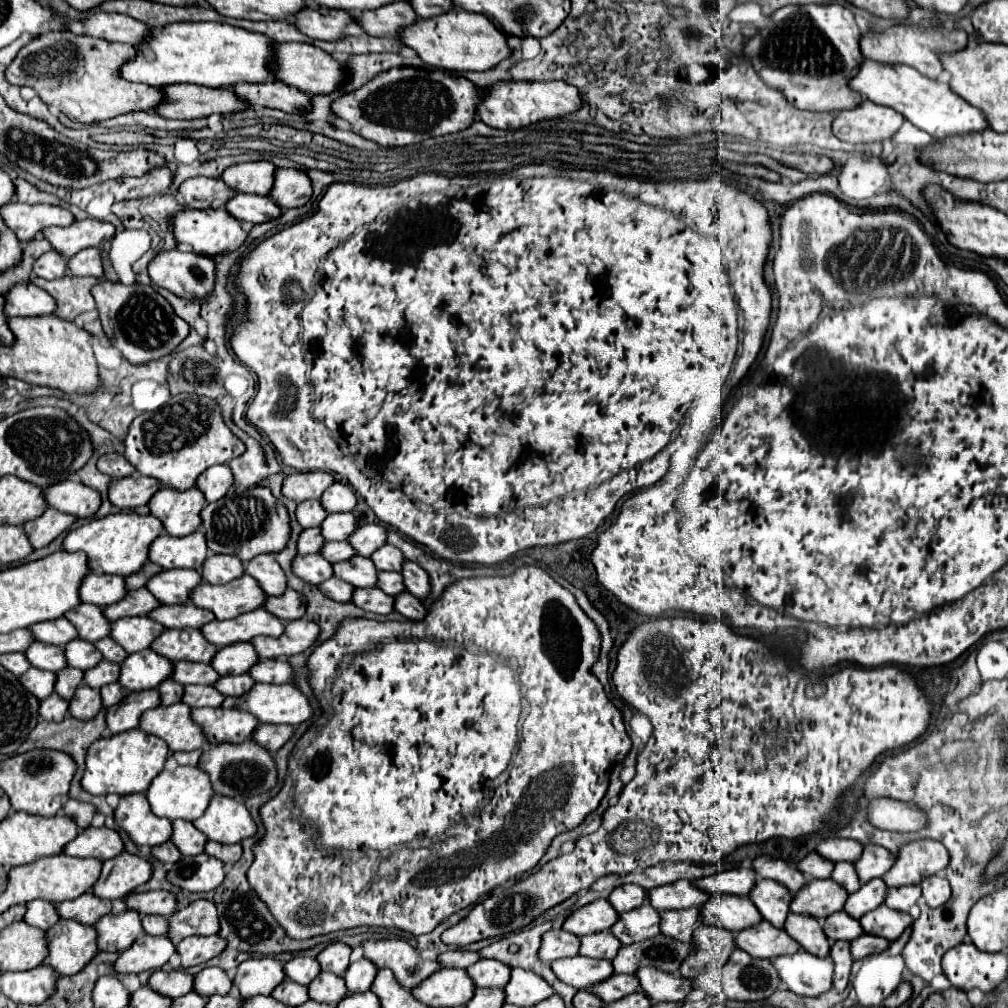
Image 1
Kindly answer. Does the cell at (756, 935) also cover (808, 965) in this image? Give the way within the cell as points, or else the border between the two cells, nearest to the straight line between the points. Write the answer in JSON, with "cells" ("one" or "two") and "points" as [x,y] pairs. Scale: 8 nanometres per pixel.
{"cells":"two","points":[[772,960],[780,955],[784,956],[798,952],[800,949]]}

